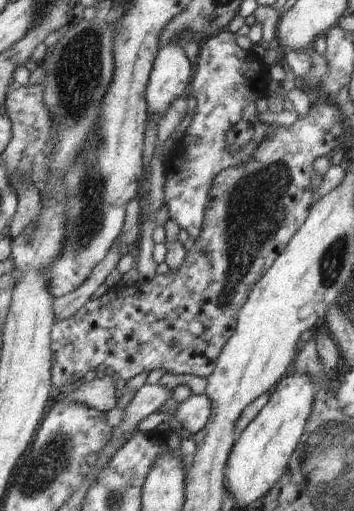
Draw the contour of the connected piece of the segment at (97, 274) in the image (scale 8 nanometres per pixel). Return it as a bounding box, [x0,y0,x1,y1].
[52,241,123,321]

